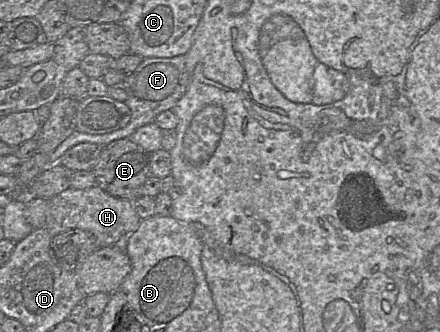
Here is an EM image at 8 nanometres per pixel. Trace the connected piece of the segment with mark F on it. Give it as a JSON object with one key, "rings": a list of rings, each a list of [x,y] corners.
{"rings":[[[178,55],[168,58],[143,58],[135,71],[125,77],[121,85],[127,94],[127,98],[124,103],[128,106],[131,112],[128,124],[121,129],[105,134],[89,134],[74,130],[49,155],[49,165],[58,163],[61,156],[69,148],[79,143],[90,142],[99,146],[104,146],[111,141],[128,138],[140,127],[154,122],[156,116],[161,112],[172,109],[188,89],[189,76],[186,71],[185,57],[184,55]]]}

